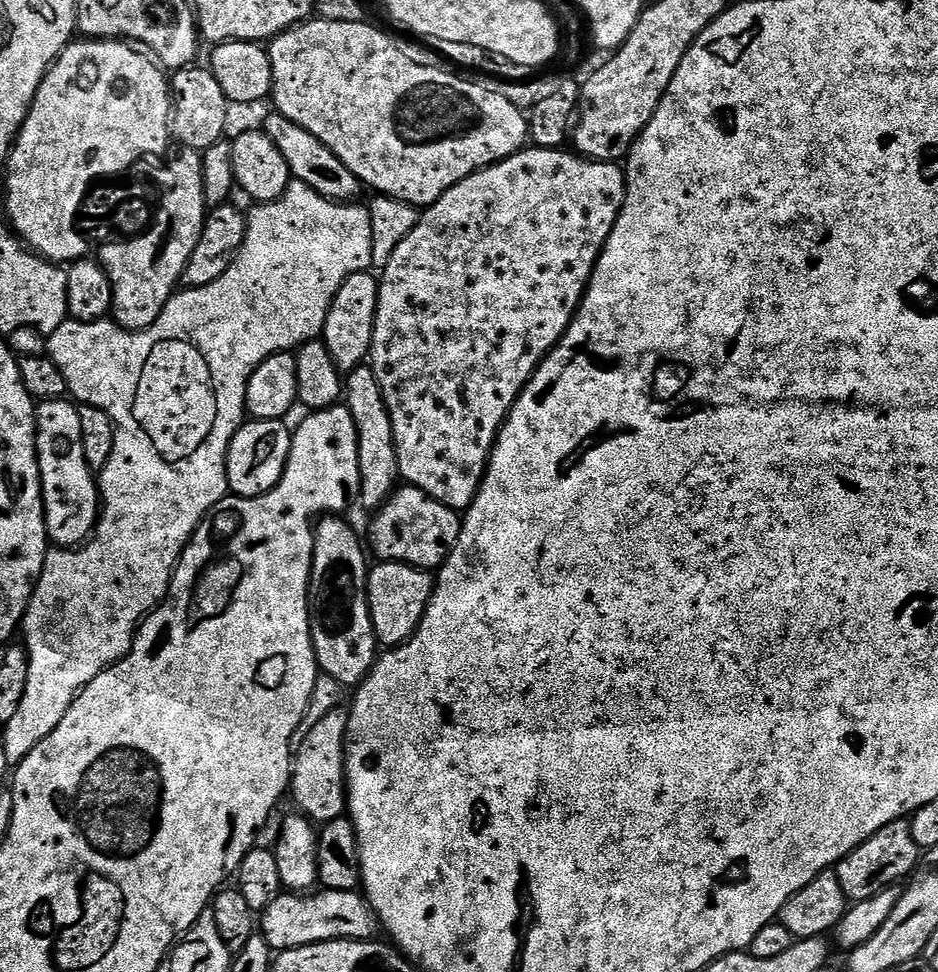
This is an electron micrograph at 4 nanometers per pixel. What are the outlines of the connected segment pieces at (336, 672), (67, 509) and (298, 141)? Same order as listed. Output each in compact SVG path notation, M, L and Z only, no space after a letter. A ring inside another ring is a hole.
M329 514L317 523L312 582L308 593L312 614L312 645L319 671L340 684L351 686L359 686L378 659L378 641L368 601L370 563L367 559L369 557L361 533L359 536L344 518Z
M71 399L36 404L36 457L49 541L57 548L78 548L95 532L102 505L97 477L82 451L80 410Z
M272 114L272 117L262 124L262 128L274 144L282 150L288 168L295 179L301 180L306 186L325 196L327 200L352 202L357 199L356 195L362 191L360 180L350 170L350 166L346 166L346 162L342 162L342 158L338 158L338 154L334 154L330 146L318 142L318 138L310 134L310 130L298 126L298 122L290 122L290 118L279 114Z

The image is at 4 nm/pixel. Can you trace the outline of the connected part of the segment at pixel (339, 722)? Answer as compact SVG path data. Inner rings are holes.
M332 708L308 733L303 733L294 752L290 800L297 804L299 811L317 825L329 824L331 820L341 819L346 812L346 789L344 787L344 743L348 741L348 708Z

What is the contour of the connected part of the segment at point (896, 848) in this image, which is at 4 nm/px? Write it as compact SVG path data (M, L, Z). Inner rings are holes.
M907 819L895 820L862 842L862 846L858 846L845 860L840 861L834 871L838 882L842 882L844 897L855 902L874 898L874 894L899 885L903 876L911 877L917 871L921 860L922 849L914 842L911 823Z

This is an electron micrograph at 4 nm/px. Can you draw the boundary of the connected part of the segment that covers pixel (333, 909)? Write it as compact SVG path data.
M324 888L311 894L297 894L285 890L264 908L258 920L258 932L272 947L273 953L279 954L331 940L370 940L377 935L378 921L367 899L359 891Z

